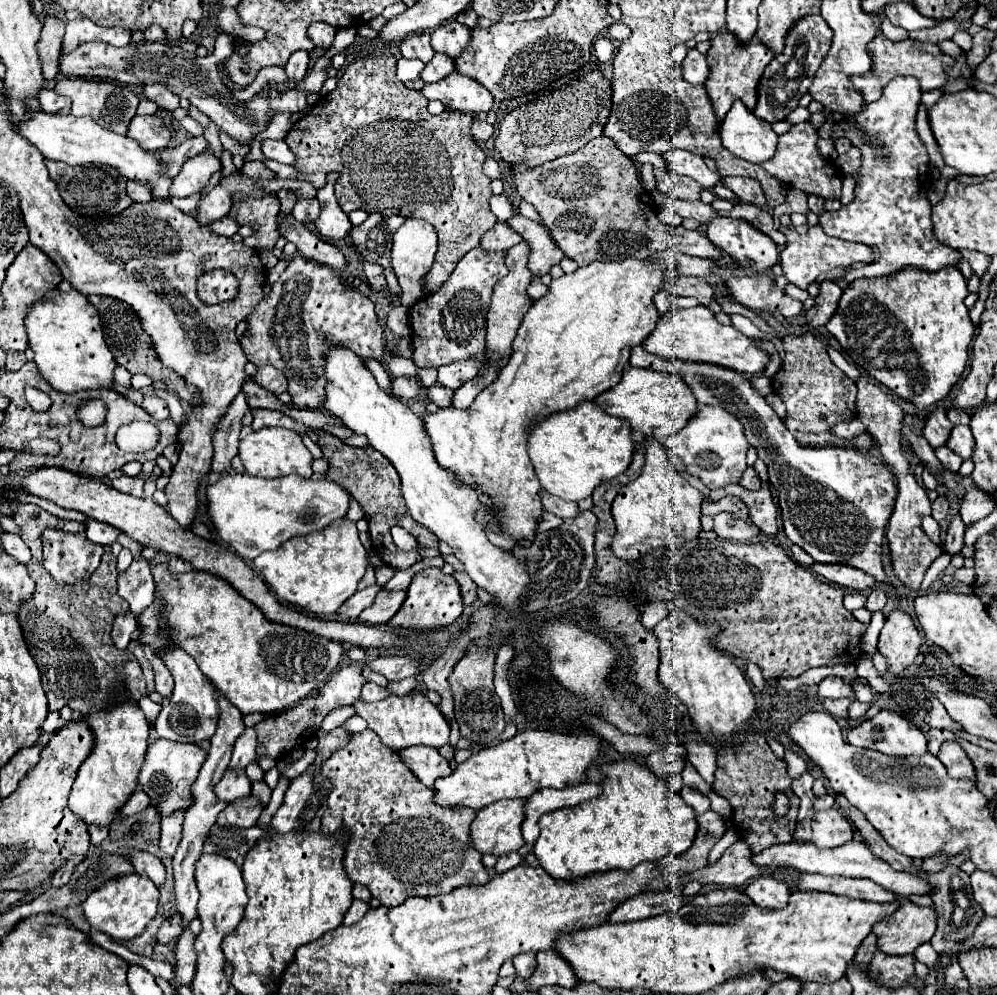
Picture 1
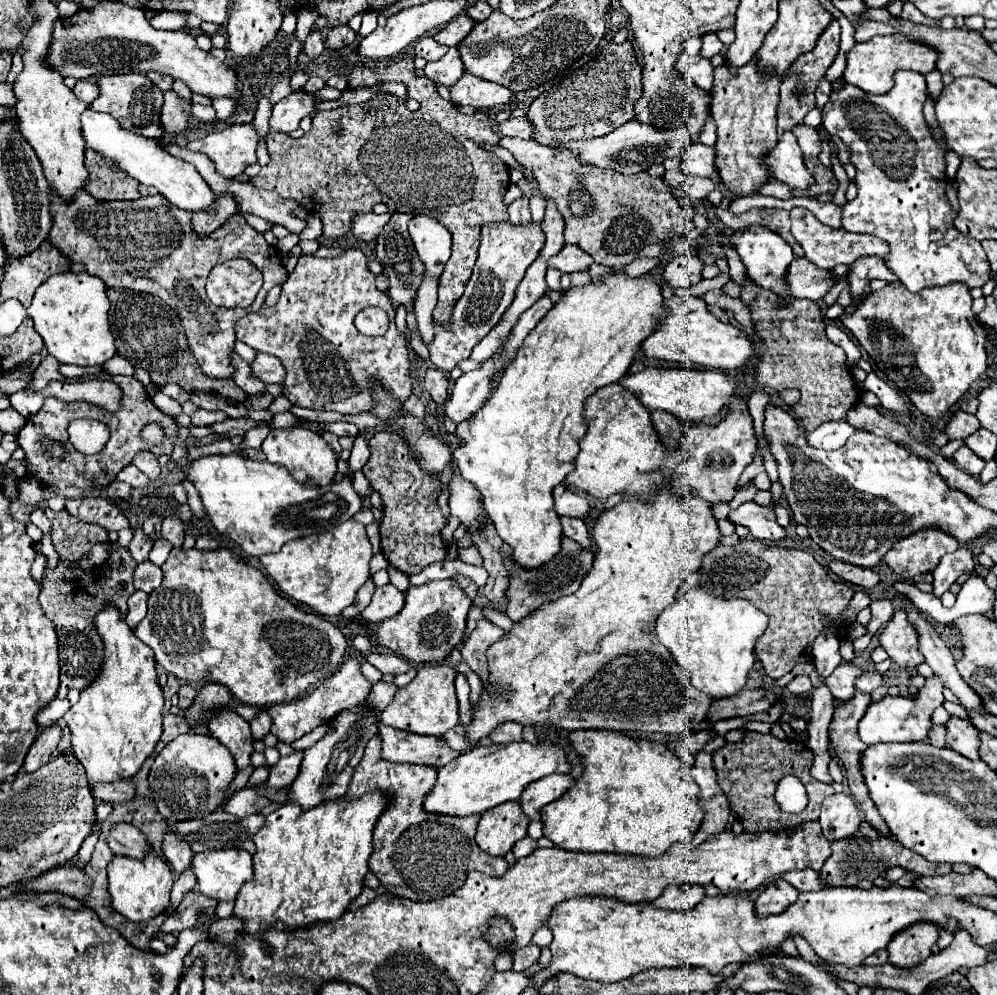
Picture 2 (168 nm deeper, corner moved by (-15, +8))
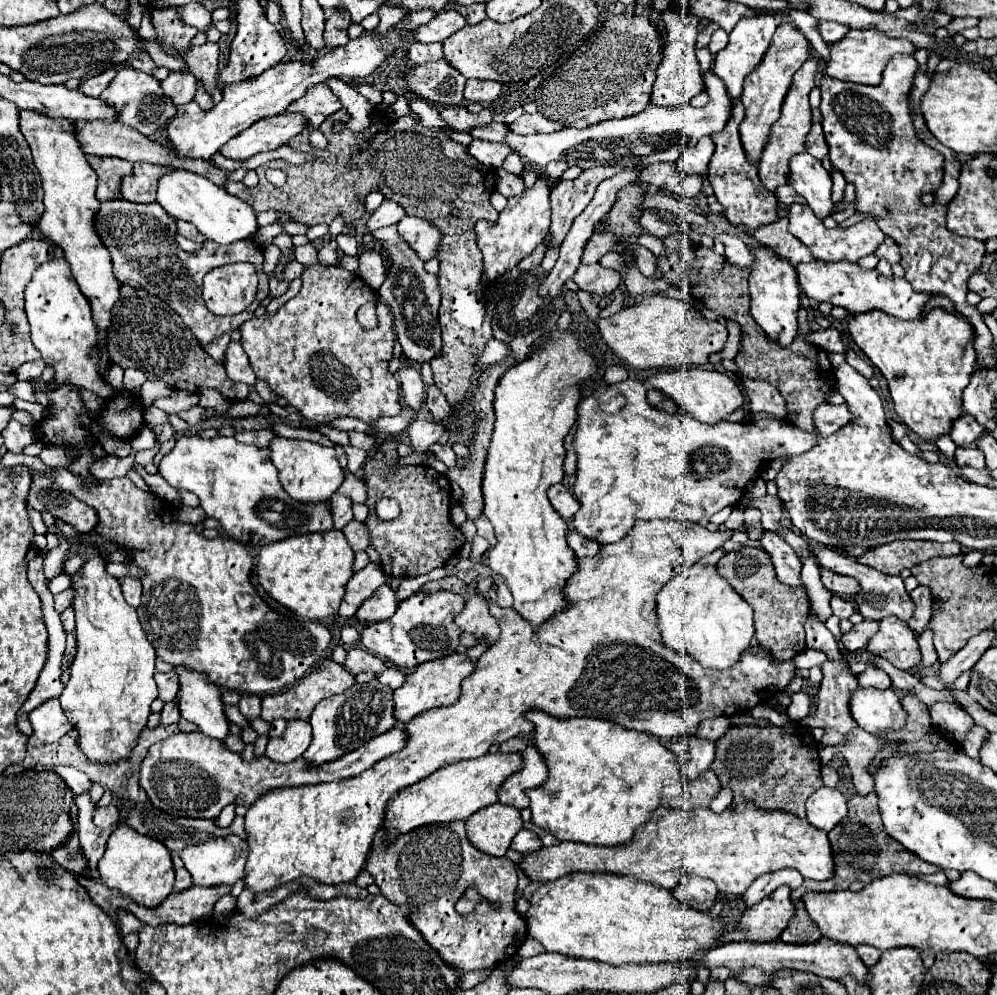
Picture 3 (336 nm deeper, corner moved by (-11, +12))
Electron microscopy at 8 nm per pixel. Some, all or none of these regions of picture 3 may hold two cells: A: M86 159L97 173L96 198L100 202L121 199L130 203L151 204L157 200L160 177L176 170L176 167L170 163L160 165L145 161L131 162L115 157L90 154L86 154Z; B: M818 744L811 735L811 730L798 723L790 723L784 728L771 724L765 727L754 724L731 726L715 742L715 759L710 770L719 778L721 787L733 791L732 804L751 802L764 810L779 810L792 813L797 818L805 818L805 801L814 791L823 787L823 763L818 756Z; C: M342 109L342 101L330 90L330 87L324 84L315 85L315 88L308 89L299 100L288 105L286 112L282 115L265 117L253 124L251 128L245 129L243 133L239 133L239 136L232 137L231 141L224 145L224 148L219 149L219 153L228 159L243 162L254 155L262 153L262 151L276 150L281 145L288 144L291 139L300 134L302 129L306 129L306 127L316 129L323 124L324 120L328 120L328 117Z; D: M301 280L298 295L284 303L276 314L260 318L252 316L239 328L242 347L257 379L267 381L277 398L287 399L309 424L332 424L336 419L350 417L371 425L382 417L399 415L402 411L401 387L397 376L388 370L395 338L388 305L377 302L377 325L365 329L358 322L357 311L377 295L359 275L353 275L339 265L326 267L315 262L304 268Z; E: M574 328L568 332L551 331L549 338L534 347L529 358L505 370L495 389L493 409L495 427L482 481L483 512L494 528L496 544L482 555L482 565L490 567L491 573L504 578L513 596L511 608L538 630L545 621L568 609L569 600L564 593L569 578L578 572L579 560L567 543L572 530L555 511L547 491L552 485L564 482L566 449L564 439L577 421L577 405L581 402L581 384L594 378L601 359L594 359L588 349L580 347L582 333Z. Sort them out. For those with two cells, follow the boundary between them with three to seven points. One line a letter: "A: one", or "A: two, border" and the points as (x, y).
A: two, border (133, 162), (131, 171), (119, 182), (115, 198)
B: one
C: two, border (286, 112), (301, 112), (308, 120), (310, 126)
D: one
E: one

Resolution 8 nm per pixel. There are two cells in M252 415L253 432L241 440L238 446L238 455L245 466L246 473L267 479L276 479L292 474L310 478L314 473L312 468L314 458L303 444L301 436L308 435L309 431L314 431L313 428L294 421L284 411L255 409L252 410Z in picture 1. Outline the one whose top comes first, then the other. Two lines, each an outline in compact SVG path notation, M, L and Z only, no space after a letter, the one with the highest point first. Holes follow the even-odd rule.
M255 409L252 410L253 432L259 429L267 427L282 427L284 429L290 429L297 435L308 435L309 431L314 431L311 427L306 427L298 421L294 421L293 418L288 417L284 411L276 411L272 409Z
M267 427L249 433L240 441L238 455L245 466L246 473L257 477L276 479L296 474L303 478L310 478L314 473L312 468L314 458L303 444L301 436L282 427Z

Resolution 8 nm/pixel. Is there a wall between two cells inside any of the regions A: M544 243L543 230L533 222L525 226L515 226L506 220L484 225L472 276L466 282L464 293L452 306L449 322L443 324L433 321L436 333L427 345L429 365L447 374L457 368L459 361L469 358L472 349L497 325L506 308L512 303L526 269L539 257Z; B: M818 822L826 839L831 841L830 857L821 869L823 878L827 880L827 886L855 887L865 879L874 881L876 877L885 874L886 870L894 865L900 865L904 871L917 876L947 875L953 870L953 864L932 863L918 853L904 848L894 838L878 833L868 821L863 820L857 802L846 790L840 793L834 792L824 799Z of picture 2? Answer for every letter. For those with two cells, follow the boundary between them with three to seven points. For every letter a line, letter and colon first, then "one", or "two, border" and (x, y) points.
A: one
B: two, border (863, 820), (853, 835), (846, 839), (833, 840), (831, 842)

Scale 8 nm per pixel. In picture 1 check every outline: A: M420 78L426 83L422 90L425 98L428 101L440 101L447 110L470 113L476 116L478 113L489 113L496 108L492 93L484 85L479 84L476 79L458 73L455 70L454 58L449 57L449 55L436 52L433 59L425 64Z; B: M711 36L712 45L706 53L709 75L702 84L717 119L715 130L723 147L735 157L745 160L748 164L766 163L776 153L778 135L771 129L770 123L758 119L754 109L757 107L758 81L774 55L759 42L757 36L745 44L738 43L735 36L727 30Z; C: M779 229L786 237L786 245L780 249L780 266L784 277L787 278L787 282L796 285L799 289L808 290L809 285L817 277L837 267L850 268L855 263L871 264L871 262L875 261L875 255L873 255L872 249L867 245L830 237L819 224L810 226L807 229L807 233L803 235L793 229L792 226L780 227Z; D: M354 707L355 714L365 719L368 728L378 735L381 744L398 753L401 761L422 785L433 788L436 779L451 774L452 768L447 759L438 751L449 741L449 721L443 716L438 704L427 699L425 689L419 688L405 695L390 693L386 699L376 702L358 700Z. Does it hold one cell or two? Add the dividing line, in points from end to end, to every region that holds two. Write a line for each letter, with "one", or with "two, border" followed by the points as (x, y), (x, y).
A: two, border (455, 71), (453, 70), (437, 82), (426, 84)
B: two, border (753, 113), (737, 99), (725, 114), (719, 132)
C: one
D: two, border (437, 749), (427, 745), (415, 744), (395, 751)

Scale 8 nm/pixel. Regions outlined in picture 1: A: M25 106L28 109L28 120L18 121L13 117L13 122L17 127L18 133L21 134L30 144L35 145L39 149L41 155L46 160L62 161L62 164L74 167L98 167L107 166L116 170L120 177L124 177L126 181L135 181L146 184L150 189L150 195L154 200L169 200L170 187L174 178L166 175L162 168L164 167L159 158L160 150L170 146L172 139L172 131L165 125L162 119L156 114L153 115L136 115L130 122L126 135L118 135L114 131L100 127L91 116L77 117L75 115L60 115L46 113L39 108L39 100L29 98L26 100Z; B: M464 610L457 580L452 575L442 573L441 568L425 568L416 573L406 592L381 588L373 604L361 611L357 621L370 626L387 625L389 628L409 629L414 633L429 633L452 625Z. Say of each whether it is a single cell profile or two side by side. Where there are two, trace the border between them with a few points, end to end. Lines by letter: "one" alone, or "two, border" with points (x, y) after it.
A: two, border (125, 135), (132, 138), (142, 148), (158, 153)
B: two, border (406, 592), (399, 608), (388, 619), (386, 624)

